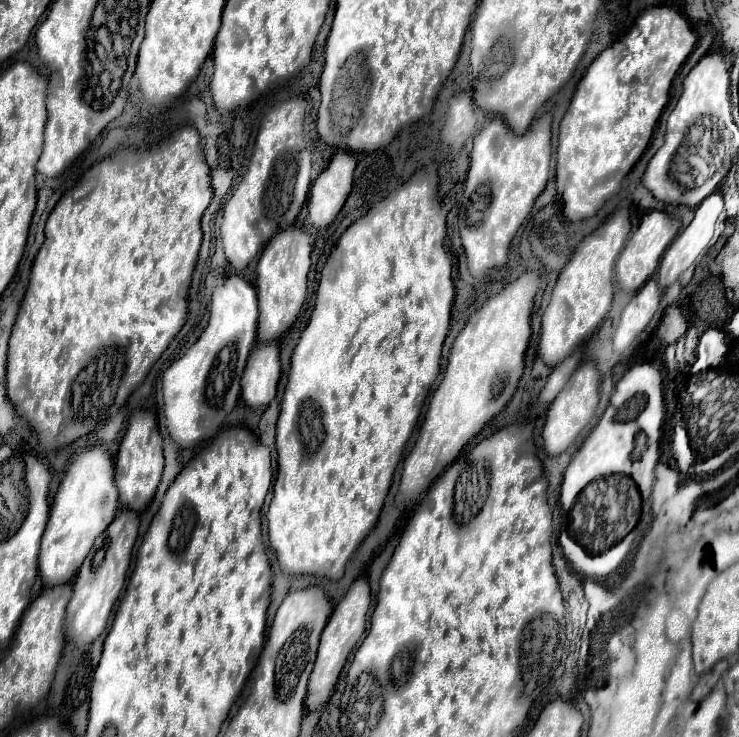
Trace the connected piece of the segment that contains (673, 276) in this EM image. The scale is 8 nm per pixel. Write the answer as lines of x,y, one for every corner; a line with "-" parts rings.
716,191
698,205
692,223
664,251
658,271
658,283
662,289
672,285
708,247
714,233
714,223
720,213
722,213
722,195

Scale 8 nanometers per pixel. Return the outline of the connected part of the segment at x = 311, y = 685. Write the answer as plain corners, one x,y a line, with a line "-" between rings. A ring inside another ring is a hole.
356,579
354,585
348,589
348,593
342,597
342,601
336,605
326,629
320,635
320,647
318,657
314,663
314,671
308,681
308,695
306,695
306,707
308,711
318,711
326,705
326,701
332,697
332,691
336,687
336,681
340,677
340,671
352,651
352,647
360,641
360,637
366,631
366,613
370,609
370,585
366,579

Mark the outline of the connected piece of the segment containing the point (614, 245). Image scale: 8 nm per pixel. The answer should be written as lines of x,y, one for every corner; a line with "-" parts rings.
624,211
612,213
604,225
584,237
574,251
572,259
560,271
558,281
552,289
550,303
542,315
542,335
538,355
550,367
562,363
578,345
582,345
602,323
612,303
612,269
616,257
626,245
630,233
630,221

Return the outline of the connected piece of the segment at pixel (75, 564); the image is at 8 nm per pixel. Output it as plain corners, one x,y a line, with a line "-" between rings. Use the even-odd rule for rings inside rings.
102,447
80,453
70,465
52,501
50,519
40,545
40,577
46,587
62,585
76,577
96,537
112,523
118,511
118,489
114,485
114,463

